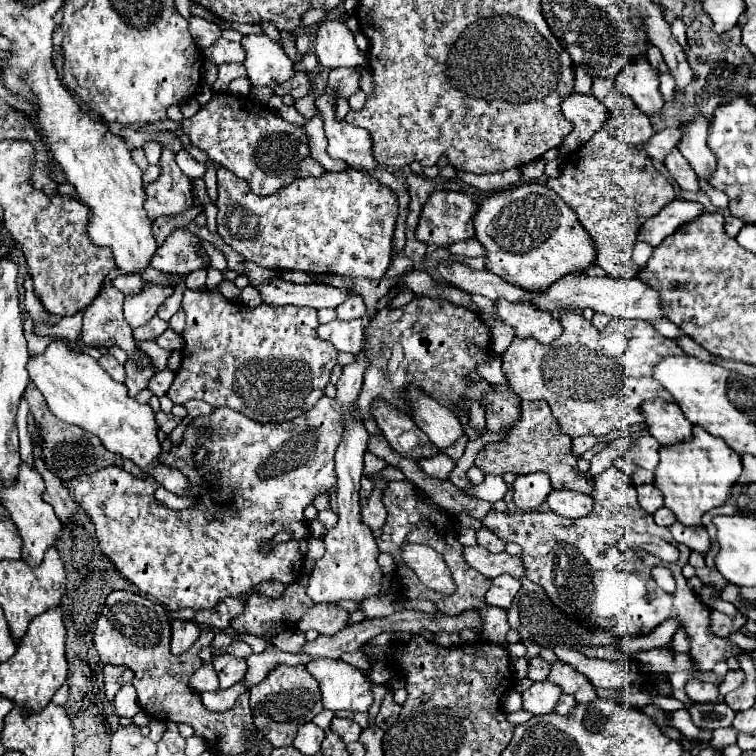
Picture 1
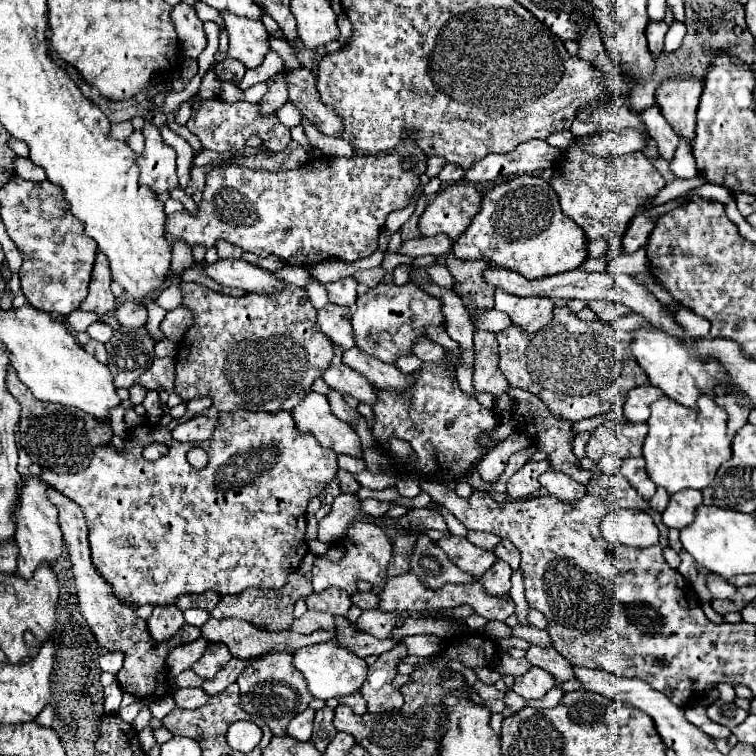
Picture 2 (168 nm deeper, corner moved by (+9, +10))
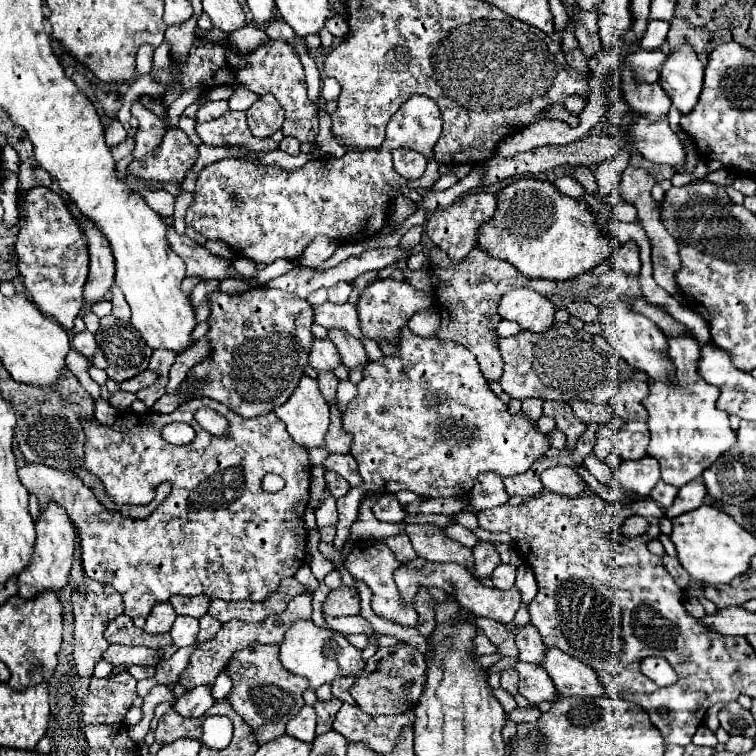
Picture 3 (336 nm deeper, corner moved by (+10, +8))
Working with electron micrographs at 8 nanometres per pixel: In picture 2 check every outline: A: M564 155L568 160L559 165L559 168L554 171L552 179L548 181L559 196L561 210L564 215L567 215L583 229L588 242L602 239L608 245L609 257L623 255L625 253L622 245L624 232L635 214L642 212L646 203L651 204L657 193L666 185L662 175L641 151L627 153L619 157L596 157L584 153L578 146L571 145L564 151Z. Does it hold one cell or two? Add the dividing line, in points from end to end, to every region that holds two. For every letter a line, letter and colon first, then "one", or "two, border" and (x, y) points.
A: one

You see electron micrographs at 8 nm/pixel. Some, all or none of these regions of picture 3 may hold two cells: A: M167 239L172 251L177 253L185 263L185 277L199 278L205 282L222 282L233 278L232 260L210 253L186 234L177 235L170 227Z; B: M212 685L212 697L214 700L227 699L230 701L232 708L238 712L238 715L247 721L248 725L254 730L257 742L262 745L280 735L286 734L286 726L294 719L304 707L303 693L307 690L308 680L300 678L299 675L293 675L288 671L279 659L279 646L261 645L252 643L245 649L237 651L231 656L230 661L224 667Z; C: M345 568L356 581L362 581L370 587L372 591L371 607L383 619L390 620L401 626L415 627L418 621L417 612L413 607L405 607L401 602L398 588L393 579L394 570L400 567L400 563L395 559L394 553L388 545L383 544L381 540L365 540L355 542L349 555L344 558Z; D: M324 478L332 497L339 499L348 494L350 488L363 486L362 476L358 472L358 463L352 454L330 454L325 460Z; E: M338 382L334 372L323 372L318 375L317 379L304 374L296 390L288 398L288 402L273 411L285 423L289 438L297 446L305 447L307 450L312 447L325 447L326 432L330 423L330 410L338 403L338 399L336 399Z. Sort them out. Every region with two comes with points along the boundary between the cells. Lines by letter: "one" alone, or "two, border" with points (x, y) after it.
A: one
B: two, border (226, 667), (226, 673), (231, 680), (231, 687), (227, 697)
C: one
D: two, border (326, 470), (334, 470), (350, 487)
E: two, border (317, 379), (319, 392), (330, 408)

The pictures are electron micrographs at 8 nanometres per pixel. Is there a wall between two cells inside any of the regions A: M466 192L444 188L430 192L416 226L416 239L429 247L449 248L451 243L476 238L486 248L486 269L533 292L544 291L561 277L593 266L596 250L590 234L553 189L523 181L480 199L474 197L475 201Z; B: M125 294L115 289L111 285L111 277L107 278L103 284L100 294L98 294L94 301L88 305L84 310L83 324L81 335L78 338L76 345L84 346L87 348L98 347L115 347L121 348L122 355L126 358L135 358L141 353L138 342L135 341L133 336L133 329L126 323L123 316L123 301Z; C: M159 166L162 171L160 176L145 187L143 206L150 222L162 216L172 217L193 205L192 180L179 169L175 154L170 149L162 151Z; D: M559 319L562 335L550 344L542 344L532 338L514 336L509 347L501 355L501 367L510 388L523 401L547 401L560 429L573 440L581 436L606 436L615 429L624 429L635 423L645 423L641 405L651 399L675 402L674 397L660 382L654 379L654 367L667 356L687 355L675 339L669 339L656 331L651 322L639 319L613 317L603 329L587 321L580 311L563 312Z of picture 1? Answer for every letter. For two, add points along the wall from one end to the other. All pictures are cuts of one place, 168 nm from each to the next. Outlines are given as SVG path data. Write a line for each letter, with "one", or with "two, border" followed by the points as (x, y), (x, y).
A: two, border (478, 199), (477, 208), (471, 218), (475, 237)
B: one
C: one
D: one

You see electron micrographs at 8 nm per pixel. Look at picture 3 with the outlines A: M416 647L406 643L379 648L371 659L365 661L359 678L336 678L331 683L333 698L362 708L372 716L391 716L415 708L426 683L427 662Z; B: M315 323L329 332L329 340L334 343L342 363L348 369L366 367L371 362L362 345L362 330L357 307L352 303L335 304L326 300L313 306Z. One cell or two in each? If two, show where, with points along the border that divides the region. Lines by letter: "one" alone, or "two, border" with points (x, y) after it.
A: two, border (355, 678), (349, 688), (349, 694), (357, 705)
B: two, border (328, 331), (340, 329), (360, 339)

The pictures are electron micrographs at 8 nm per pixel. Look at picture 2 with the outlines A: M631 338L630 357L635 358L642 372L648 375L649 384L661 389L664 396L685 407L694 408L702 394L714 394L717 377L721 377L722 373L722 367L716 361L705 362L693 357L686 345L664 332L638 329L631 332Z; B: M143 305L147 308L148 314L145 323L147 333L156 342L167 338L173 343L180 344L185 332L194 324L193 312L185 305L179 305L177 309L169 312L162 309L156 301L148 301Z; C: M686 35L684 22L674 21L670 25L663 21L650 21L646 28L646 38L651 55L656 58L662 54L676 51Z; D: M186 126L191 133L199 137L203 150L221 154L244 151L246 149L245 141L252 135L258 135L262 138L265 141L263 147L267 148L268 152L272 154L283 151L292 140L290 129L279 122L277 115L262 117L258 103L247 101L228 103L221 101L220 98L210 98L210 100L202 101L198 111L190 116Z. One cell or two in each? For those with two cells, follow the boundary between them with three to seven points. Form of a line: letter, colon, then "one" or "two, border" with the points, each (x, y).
A: one
B: two, border (168, 312), (160, 323), (161, 331), (165, 337)
C: two, border (669, 25), (664, 36), (663, 52)
D: one

